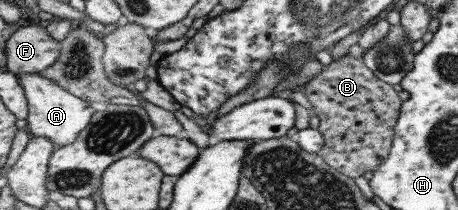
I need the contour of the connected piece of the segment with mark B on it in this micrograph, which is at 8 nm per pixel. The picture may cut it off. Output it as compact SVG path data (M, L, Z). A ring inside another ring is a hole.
M347 54L323 65L321 72L305 83L301 89L311 103L315 116L319 118L317 129L320 131L324 143L317 155L330 168L353 179L362 176L366 171L372 172L385 160L390 149L403 96L395 93L391 85L375 78L360 58Z

